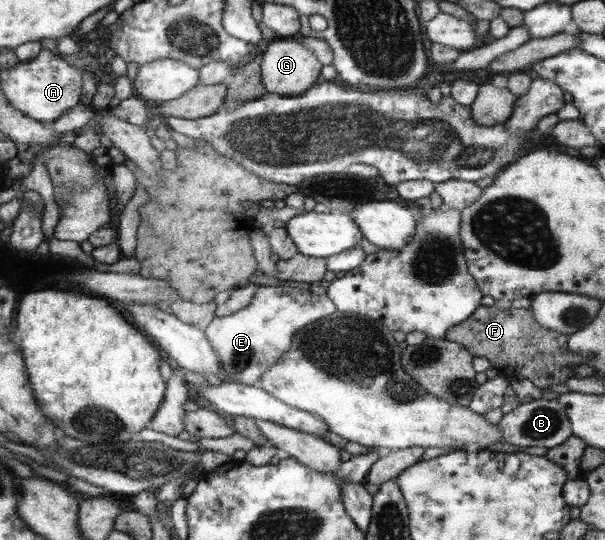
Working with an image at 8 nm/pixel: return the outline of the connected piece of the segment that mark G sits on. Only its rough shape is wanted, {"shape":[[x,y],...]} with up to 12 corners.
{"shape":[[296,37],[260,49],[261,83],[299,96],[322,79],[323,62]]}

